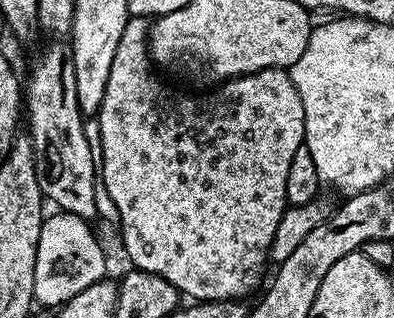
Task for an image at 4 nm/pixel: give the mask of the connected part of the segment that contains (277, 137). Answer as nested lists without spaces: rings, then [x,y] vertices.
[[[143,17],[128,18],[125,30],[121,32],[121,41],[117,44],[117,53],[113,65],[109,68],[109,81],[105,85],[105,97],[99,106],[100,141],[97,148],[101,160],[101,187],[113,197],[119,214],[118,226],[123,227],[123,247],[131,258],[130,266],[136,271],[157,273],[179,290],[180,296],[191,301],[217,301],[218,299],[243,299],[258,285],[262,284],[263,266],[269,263],[269,252],[278,225],[285,218],[289,204],[285,193],[285,181],[289,181],[289,165],[293,165],[293,153],[305,143],[305,109],[301,97],[293,85],[290,74],[282,67],[266,67],[264,71],[254,71],[251,75],[241,75],[220,86],[216,95],[207,95],[204,99],[190,99],[187,95],[178,95],[170,91],[155,76],[150,49],[148,47],[149,23]]]

